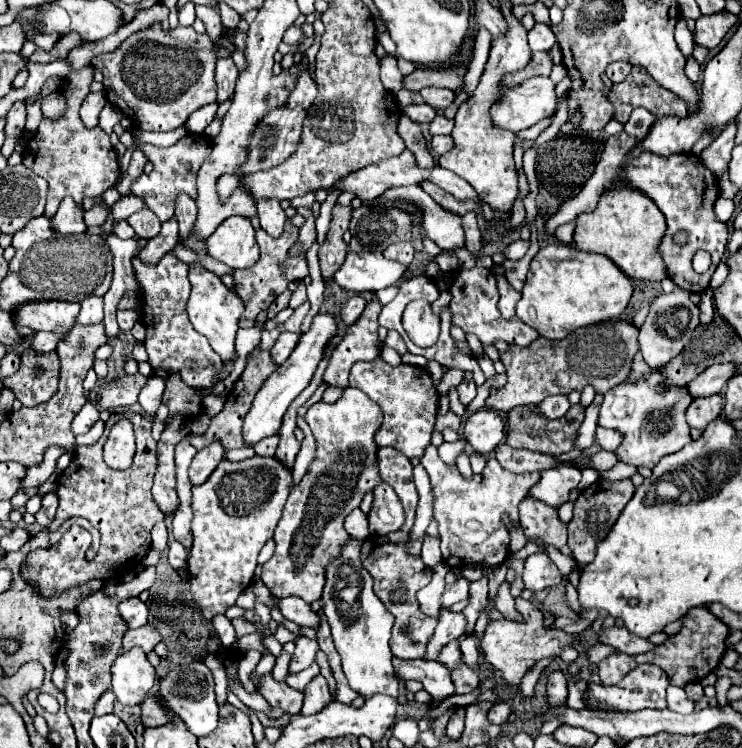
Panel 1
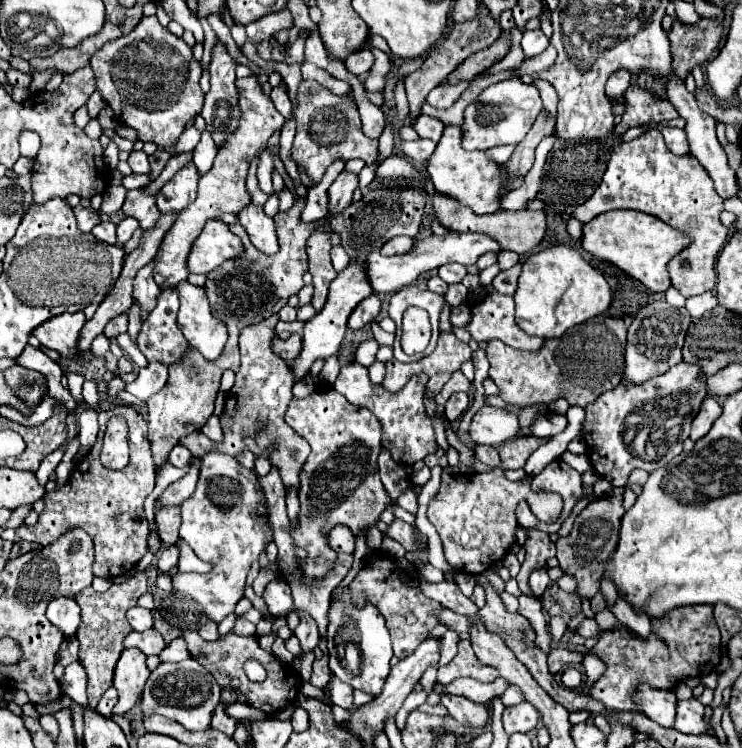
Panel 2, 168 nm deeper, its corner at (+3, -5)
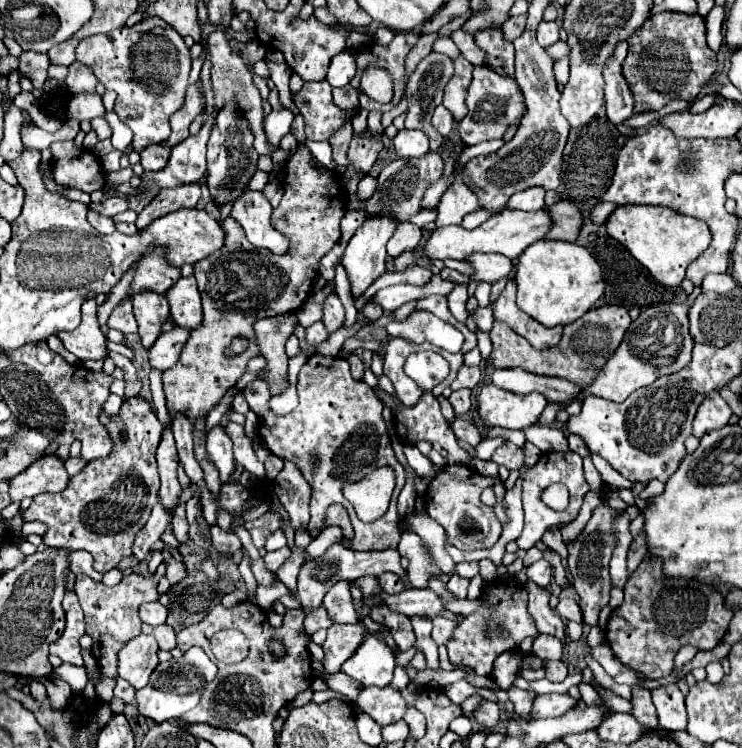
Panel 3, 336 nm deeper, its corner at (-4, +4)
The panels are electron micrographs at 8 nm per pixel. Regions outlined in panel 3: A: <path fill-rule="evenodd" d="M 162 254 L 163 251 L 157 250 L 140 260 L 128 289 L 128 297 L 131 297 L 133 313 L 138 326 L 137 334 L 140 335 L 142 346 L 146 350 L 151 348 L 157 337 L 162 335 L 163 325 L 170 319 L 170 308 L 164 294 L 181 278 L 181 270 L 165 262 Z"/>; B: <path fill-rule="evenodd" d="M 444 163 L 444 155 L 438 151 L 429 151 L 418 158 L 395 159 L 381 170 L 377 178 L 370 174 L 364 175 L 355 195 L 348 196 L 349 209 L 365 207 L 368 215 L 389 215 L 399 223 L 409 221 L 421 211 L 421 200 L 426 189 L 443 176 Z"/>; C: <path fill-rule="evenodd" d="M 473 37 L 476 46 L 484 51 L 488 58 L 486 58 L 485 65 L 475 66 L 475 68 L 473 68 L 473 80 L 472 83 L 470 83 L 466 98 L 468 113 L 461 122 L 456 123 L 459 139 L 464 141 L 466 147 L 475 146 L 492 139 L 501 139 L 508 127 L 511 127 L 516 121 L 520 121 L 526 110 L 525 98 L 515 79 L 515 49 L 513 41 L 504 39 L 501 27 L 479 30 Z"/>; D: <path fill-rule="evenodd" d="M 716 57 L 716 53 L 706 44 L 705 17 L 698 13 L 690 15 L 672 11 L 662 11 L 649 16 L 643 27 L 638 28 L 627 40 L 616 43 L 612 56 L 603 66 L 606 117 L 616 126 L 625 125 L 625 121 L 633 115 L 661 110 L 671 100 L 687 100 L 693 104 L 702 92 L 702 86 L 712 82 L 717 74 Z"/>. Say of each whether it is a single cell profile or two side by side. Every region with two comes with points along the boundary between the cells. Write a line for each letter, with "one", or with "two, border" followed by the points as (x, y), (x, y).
A: two, border (163, 295), (144, 290), (136, 292), (131, 297)
B: two, border (377, 178), (377, 186), (368, 199), (361, 200), (355, 194)
C: two, border (484, 65), (487, 65), (500, 75), (514, 77)
D: two, border (627, 40), (627, 50), (621, 63), (620, 72), (630, 90), (633, 114)

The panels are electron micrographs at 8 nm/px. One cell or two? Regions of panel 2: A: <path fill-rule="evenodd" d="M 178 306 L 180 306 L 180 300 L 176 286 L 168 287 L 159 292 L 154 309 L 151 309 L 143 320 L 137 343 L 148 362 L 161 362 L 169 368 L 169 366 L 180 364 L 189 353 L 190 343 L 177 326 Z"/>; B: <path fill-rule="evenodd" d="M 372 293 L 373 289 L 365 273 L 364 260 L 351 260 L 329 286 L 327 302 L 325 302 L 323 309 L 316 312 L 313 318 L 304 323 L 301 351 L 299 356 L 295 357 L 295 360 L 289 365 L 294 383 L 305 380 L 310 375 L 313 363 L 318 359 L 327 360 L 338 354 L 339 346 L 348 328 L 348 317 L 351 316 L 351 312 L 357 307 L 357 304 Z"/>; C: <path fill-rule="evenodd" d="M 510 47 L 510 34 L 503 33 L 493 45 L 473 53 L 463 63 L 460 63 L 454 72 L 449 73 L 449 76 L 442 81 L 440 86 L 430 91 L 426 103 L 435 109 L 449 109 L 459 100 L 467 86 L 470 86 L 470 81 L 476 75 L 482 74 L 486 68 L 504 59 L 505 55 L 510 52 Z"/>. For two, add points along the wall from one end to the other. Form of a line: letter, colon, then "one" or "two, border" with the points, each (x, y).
A: one
B: one
C: two, border (469, 82), (462, 80), (441, 85)

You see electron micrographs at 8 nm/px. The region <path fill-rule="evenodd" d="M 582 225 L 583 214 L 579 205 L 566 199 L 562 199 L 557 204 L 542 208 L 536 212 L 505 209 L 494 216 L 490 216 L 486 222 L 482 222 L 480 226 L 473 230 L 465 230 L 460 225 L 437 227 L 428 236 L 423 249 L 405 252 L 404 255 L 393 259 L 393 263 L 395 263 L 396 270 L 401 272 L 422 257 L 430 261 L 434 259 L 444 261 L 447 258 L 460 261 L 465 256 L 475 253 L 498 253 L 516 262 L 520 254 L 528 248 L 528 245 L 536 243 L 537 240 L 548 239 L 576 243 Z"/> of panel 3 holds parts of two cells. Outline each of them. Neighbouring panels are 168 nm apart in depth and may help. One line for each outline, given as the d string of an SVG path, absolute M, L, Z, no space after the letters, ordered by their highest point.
M562 199L547 207L553 223L545 239L576 243L583 225L583 214L575 202Z
M547 207L536 212L505 209L502 212L496 213L494 216L490 216L486 222L482 222L480 226L473 230L465 230L460 225L437 227L428 236L423 249L405 252L404 255L397 256L396 259L393 259L393 263L395 263L396 270L401 272L404 268L407 268L412 263L416 263L422 257L430 261L434 259L444 261L447 258L460 261L465 256L475 253L498 253L516 262L520 254L528 248L528 245L536 243L537 240L545 239L552 223L553 220L549 216Z

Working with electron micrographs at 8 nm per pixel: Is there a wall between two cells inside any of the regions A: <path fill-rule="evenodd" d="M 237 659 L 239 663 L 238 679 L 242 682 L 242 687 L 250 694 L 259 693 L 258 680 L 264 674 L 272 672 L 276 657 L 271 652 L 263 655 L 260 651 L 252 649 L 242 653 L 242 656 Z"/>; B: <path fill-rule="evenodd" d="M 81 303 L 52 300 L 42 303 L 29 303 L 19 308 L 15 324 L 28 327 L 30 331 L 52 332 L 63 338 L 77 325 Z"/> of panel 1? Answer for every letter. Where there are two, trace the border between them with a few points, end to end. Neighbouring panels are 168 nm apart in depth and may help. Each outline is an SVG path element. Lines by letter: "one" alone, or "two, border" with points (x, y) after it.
A: two, border (263, 655), (251, 671), (249, 677), (255, 691)
B: one

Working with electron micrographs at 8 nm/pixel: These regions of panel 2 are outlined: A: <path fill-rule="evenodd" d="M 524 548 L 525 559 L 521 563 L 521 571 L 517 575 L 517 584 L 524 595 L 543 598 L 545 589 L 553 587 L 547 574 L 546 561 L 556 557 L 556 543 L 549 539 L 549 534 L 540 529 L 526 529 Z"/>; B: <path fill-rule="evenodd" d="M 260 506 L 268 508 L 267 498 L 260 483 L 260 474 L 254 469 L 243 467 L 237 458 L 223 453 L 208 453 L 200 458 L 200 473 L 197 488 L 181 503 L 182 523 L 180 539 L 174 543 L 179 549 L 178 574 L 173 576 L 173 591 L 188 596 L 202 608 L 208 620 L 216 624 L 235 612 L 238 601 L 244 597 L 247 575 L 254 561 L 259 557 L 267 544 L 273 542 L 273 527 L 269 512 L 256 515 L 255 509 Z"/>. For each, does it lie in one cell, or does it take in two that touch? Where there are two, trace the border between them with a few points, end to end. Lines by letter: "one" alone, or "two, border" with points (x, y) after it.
A: two, border (545, 566), (536, 568), (528, 576), (527, 585), (532, 594)
B: two, border (180, 538), (211, 567), (204, 573), (187, 571), (178, 574)

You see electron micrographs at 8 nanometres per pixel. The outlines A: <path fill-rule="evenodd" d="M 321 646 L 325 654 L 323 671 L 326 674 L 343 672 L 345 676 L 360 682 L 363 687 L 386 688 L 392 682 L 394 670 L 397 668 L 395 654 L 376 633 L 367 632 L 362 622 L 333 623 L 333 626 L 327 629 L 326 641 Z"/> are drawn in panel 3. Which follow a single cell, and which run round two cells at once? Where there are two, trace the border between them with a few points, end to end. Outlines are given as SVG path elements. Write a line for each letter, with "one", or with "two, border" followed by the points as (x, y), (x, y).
A: two, border (367, 632), (363, 641), (339, 670)

